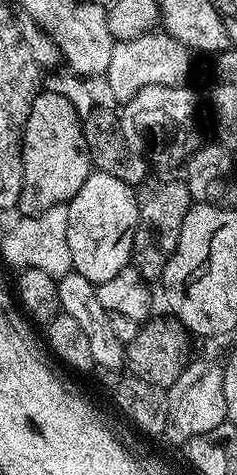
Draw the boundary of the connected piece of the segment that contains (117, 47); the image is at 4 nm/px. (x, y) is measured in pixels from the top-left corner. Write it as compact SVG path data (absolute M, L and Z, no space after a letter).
M150 33L114 42L111 53L112 74L108 76L109 91L118 99L118 104L123 105L128 99L135 97L139 89L147 89L147 85L172 87L180 84L184 80L181 78L189 71L189 58L191 58L189 48L164 33Z

